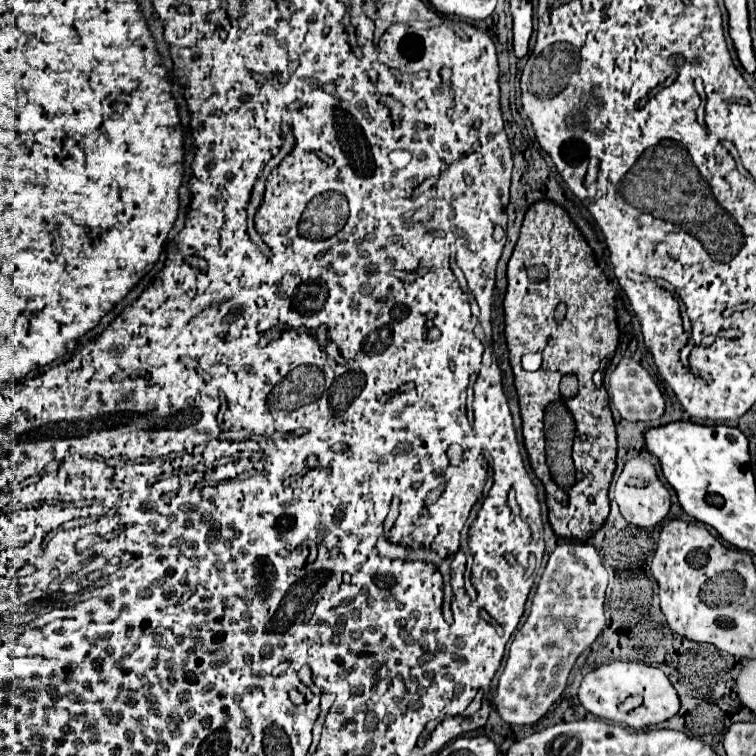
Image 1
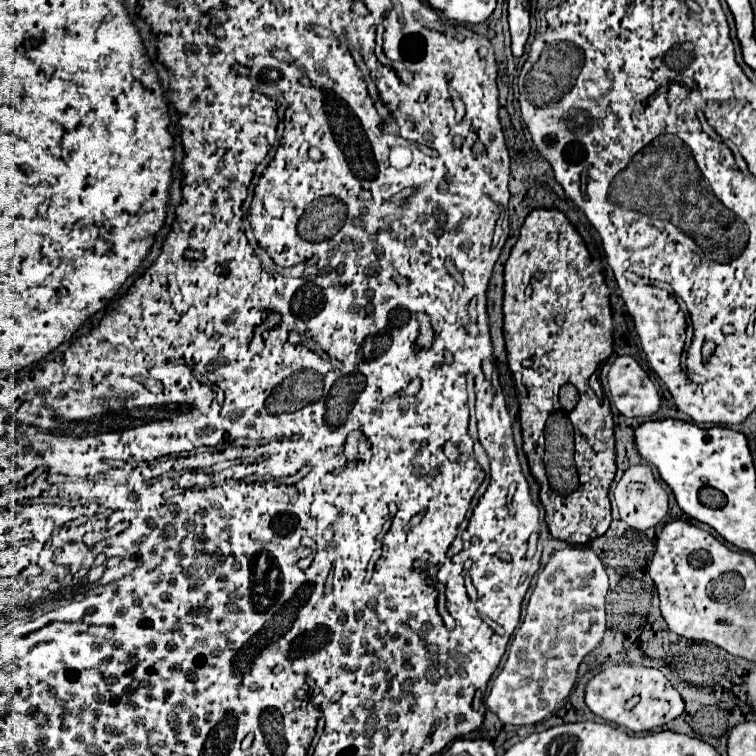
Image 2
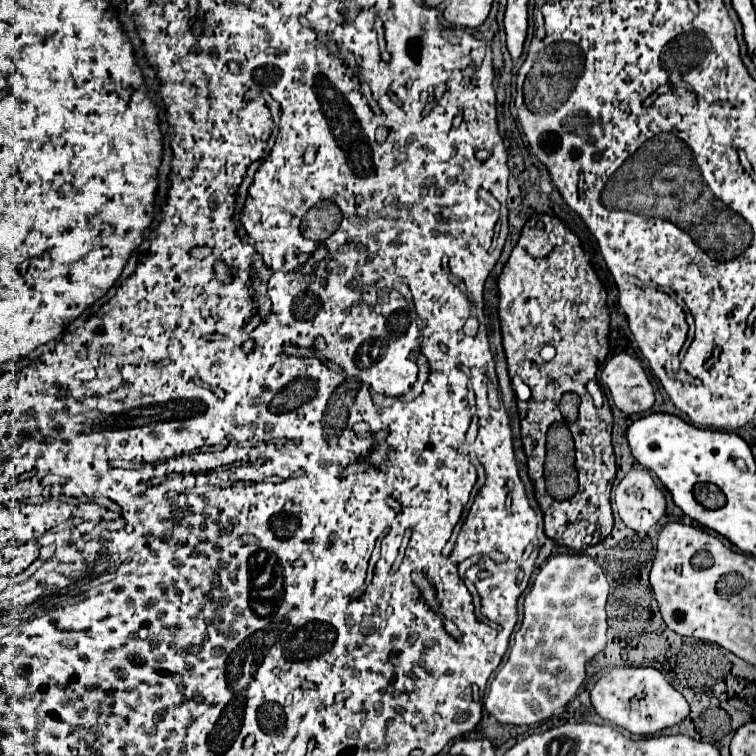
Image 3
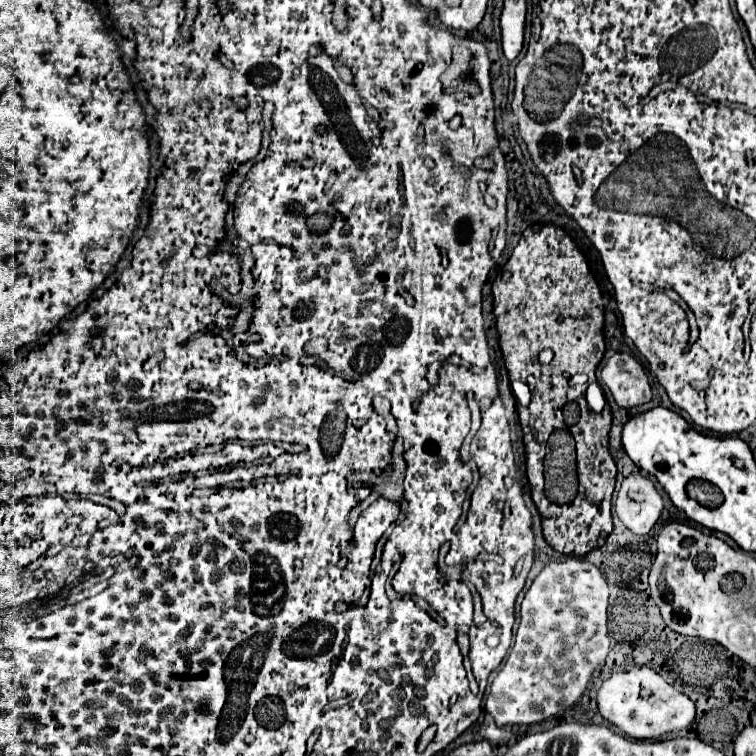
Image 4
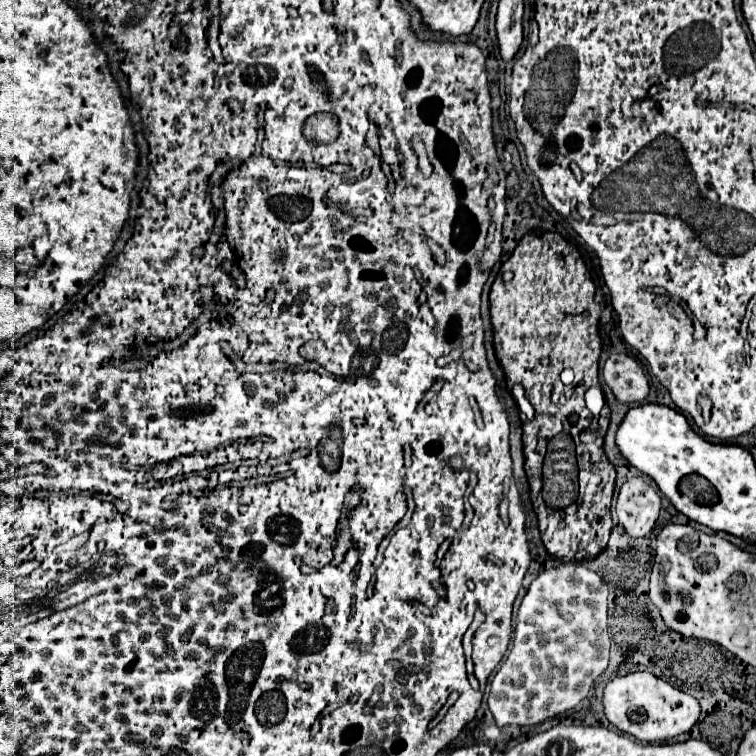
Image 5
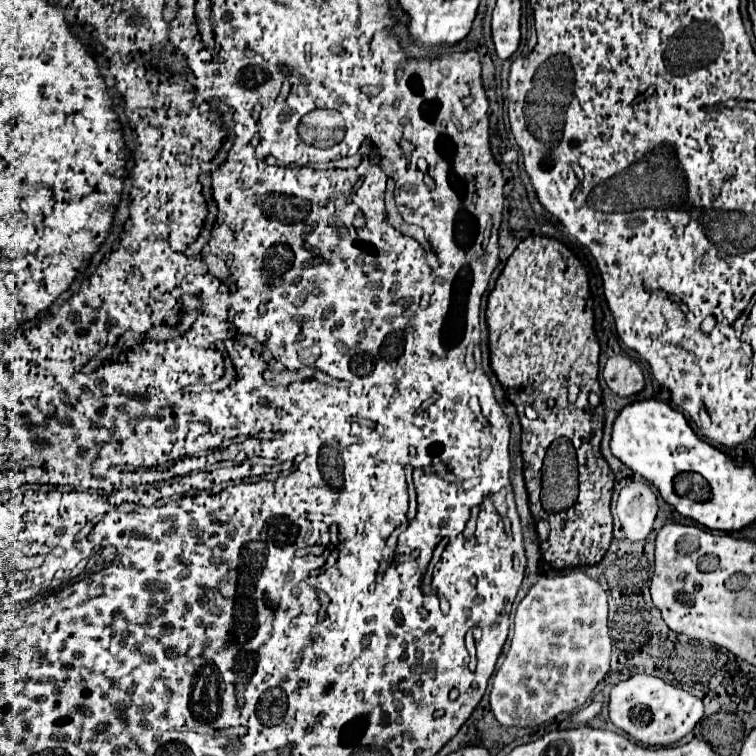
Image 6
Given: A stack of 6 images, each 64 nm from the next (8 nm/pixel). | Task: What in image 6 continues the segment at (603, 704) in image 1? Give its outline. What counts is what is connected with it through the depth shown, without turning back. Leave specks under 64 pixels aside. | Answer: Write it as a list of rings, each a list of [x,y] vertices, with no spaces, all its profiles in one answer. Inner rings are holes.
[[[636,674],[616,684],[610,692],[610,720],[644,746],[670,746],[678,742],[694,730],[702,716],[704,704],[700,698],[648,674]]]

